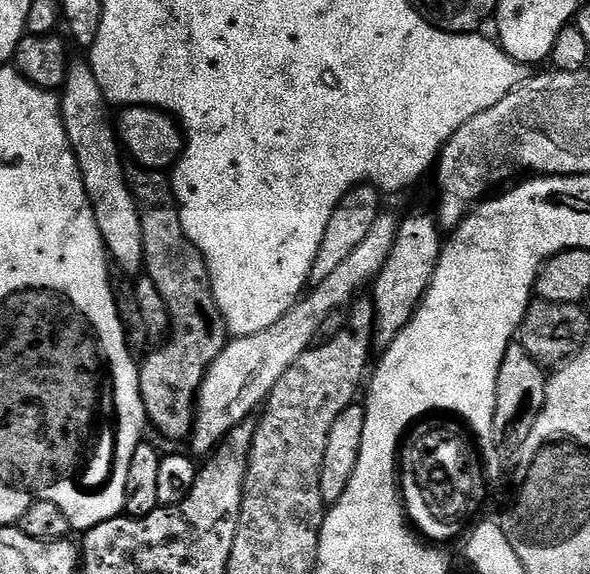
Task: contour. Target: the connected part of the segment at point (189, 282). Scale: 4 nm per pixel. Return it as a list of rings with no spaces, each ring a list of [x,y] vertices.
[[[136,166],[133,169],[128,172],[128,185],[140,208],[142,218],[144,272],[154,282],[154,286],[158,286],[158,294],[162,294],[162,302],[166,302],[170,325],[170,331],[163,341],[165,344],[157,352],[149,351],[139,365],[140,393],[144,403],[144,414],[147,423],[151,427],[153,424],[166,439],[187,441],[192,435],[196,393],[199,392],[214,358],[218,358],[218,354],[222,354],[222,350],[228,345],[230,333],[222,318],[222,310],[214,298],[214,290],[204,256],[196,249],[194,242],[186,238],[180,208],[176,204],[176,196],[172,193],[171,179],[164,172],[154,172],[151,168]]]

